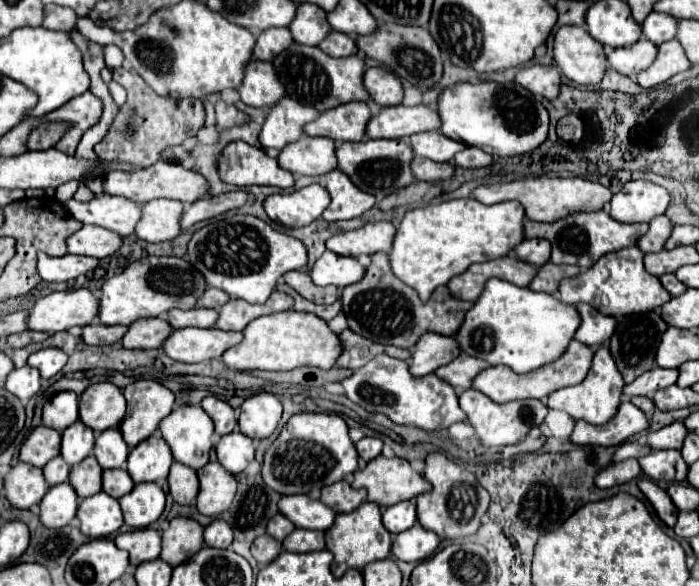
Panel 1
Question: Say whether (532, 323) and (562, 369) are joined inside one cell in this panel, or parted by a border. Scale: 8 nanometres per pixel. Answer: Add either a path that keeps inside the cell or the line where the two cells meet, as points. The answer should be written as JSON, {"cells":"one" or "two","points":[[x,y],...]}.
{"cells":"two","points":[[518,374],[530,373],[530,371],[544,367],[544,365],[554,364],[554,361],[557,361],[564,353],[567,353],[567,346],[575,338]]}

